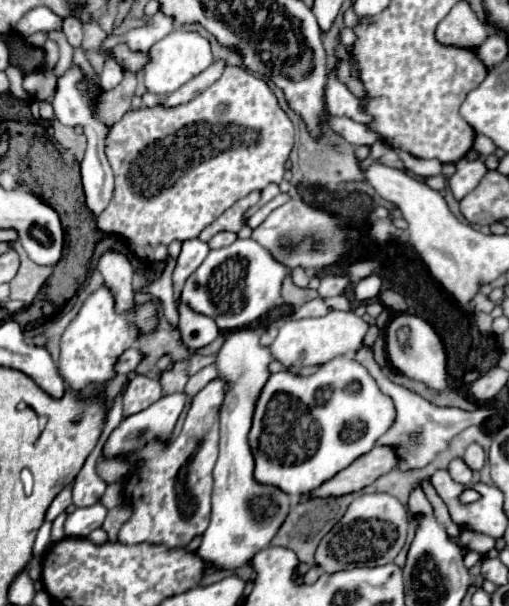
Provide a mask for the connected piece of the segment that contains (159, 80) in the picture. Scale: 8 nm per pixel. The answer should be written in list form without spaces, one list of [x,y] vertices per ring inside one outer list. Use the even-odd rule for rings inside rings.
[[[175,29],[167,37],[157,41],[151,47],[149,55],[151,55],[151,61],[143,69],[145,87],[151,93],[163,93],[163,95],[177,91],[183,83],[187,83],[189,79],[193,79],[195,75],[199,75],[213,63],[209,41],[203,39],[199,33],[191,33],[191,31],[183,31],[183,29]]]

